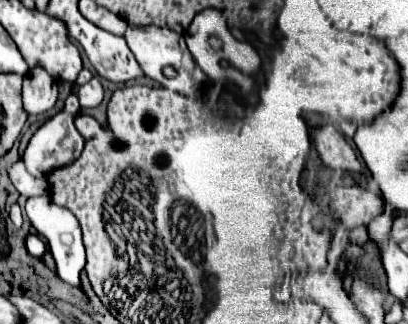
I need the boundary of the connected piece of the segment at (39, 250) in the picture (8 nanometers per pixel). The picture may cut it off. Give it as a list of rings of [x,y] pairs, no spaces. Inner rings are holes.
[[[31,234],[31,236],[25,240],[25,246],[27,246],[29,254],[31,254],[31,256],[35,256],[35,258],[43,258],[43,256],[45,256],[45,252],[47,252],[45,242],[43,242],[37,234]]]

